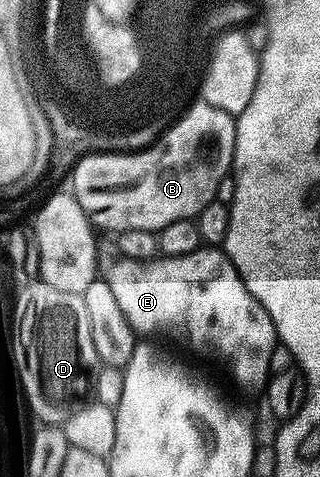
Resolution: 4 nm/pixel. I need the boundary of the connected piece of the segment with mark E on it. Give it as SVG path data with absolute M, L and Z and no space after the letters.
M202 248L182 258L161 256L152 262L137 262L134 258L126 257L120 261L113 262L111 255L102 253L99 270L111 292L115 292L115 300L119 300L123 316L127 316L138 335L162 334L165 338L174 338L191 353L209 362L218 362L233 377L239 389L250 390L257 395L264 391L271 377L269 365L272 350L279 345L277 329L263 304L251 296L247 284L239 276L235 264L224 249Z

